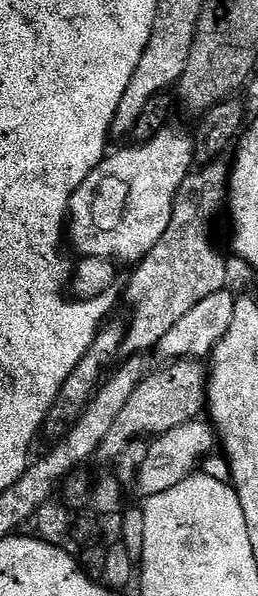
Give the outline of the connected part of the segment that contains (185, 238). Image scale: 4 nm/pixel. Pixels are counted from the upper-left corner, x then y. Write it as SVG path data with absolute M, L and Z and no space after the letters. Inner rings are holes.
M207 162L196 167L181 182L181 190L177 190L177 198L173 202L173 214L169 222L169 230L161 234L161 242L149 250L144 260L140 260L131 281L127 284L127 296L135 303L135 313L127 324L127 336L123 340L123 352L127 354L143 354L155 350L165 334L180 322L181 318L197 306L202 299L216 294L228 287L227 260L221 249L215 245L215 223L219 215L224 215L225 205L229 200L229 168L223 162Z

